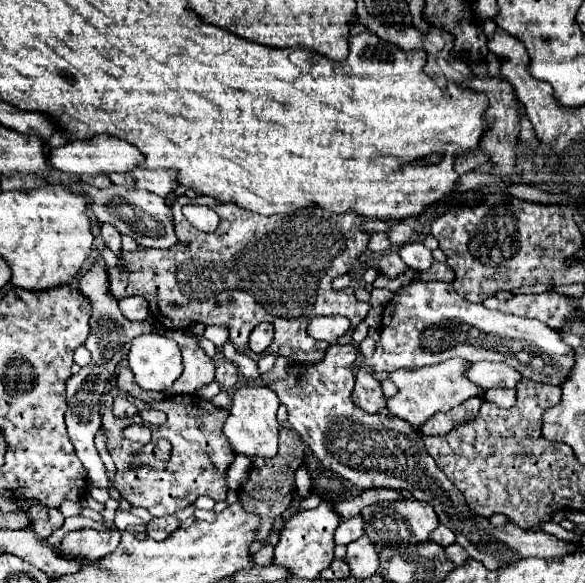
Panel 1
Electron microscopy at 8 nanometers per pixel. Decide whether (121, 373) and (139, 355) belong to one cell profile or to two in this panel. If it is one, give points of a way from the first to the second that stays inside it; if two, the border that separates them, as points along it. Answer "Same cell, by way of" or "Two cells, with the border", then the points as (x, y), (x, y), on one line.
Two cells, with the border (126, 363), (126, 367), (129, 367), (131, 372), (134, 372), (136, 383), (142, 389), (162, 392)

